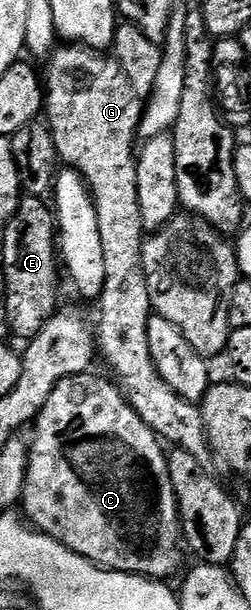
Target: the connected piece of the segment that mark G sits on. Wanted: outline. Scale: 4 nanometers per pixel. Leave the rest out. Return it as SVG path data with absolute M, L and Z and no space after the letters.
M62 44L50 55L45 66L45 121L56 140L59 159L69 169L77 170L78 174L86 179L86 186L96 204L96 221L100 224L100 241L104 248L104 292L96 302L98 318L102 321L96 326L96 340L100 345L101 355L103 352L106 356L111 370L109 373L125 396L126 403L140 416L140 420L144 420L144 424L148 424L148 428L152 428L152 432L157 434L163 443L171 442L171 447L199 456L205 455L208 439L201 409L195 403L176 396L176 392L172 392L172 388L168 388L168 384L160 380L160 372L156 372L156 364L152 364L152 356L148 352L148 320L152 307L146 273L142 267L144 231L140 220L140 195L136 189L136 143L140 138L138 126L142 122L144 99L136 96L120 64L106 52L91 50L90 47L81 44Z

